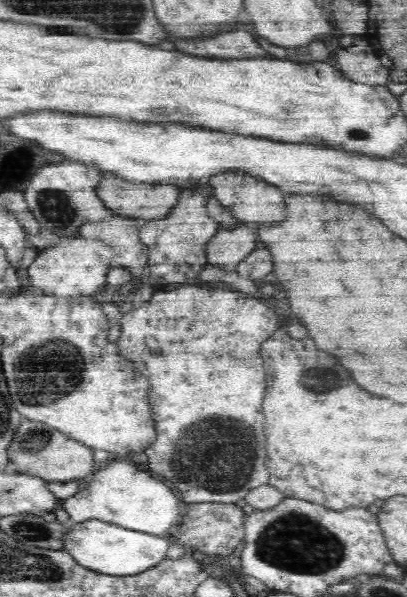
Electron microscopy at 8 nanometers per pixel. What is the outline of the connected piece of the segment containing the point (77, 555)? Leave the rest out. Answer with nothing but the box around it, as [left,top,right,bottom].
[63,519,170,575]

